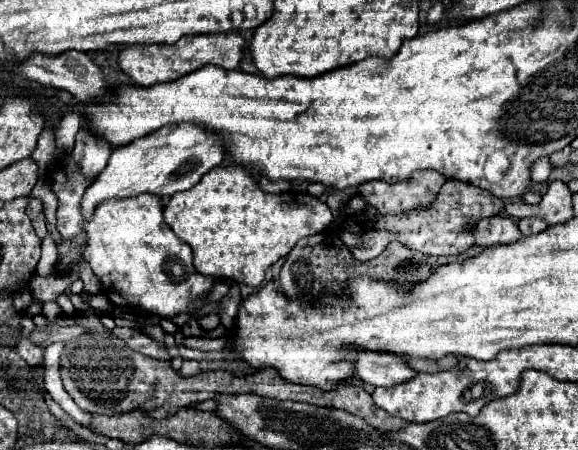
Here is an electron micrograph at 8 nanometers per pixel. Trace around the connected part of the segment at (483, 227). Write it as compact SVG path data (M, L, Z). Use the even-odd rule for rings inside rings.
M492 216L478 222L472 230L474 246L478 248L492 248L498 244L510 244L522 238L516 222L506 216Z

